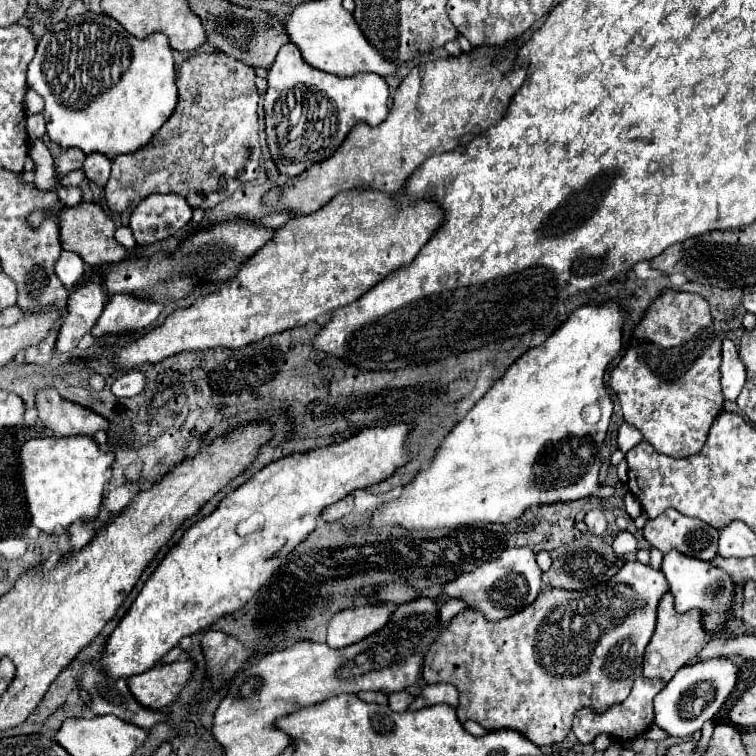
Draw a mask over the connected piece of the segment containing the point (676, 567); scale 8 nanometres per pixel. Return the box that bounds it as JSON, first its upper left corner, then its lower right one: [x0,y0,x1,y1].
[662,550,736,640]

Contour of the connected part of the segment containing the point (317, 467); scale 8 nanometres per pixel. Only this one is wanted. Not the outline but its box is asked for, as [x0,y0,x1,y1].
[102,424,412,678]

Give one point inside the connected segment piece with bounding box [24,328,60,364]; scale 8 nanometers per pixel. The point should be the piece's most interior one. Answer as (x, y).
(40, 354)

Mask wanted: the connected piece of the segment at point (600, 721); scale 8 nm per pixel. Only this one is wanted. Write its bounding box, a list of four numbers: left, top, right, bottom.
[574,678,666,744]

